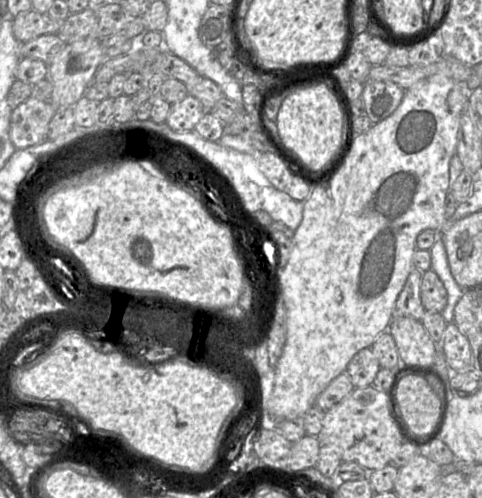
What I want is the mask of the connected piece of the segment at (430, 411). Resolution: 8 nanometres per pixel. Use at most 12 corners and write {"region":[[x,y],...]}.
{"region":[[403,377],[396,398],[413,433],[438,431],[444,404],[427,380]]}

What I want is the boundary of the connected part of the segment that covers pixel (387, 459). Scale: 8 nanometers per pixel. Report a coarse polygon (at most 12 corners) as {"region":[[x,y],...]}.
{"region":[[355,388],[318,435],[368,471],[404,441],[393,392]]}

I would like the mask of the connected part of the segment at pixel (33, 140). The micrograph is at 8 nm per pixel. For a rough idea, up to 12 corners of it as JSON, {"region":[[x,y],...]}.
{"region":[[29,97],[12,109],[9,137],[16,149],[40,144],[56,113]]}

